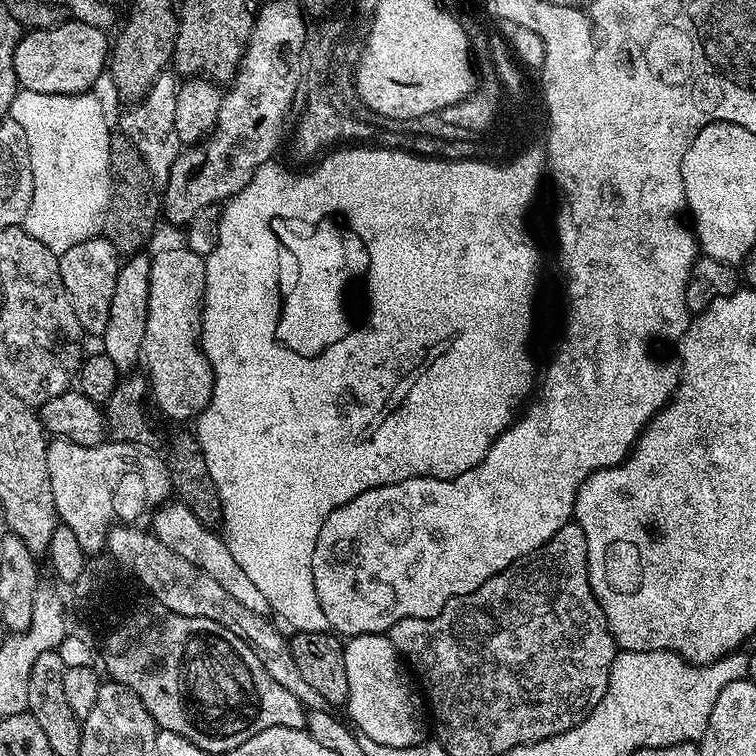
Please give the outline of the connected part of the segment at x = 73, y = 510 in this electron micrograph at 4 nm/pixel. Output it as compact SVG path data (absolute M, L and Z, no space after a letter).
M53 439L48 445L48 453L46 454L46 466L50 470L50 490L54 490L54 506L56 507L56 515L59 523L70 526L70 530L74 530L74 535L78 537L78 542L82 542L82 550L89 554L95 552L103 553L108 542L108 530L113 524L119 522L129 526L140 522L140 519L151 517L152 513L165 503L173 495L171 484L171 474L168 472L167 463L163 459L156 457L155 451L149 450L139 444L121 444L119 442L103 442L98 445L90 446L76 445L74 442L66 439Z

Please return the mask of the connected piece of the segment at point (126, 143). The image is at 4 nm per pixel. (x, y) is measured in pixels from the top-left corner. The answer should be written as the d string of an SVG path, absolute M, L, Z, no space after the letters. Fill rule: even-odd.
M113 135L110 164L113 196L104 212L100 232L121 255L135 255L143 249L141 247L149 240L156 220L161 217L162 196L142 153L125 135Z

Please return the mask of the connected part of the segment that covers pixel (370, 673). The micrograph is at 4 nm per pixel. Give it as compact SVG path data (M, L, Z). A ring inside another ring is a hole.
M375 632L351 637L344 644L344 657L348 683L346 711L352 715L351 723L358 729L359 735L374 738L374 742L382 746L395 748L409 748L425 743L425 697L413 673L406 667L400 651L387 635Z

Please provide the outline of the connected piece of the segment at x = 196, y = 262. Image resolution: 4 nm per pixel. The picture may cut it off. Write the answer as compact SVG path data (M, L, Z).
M186 246L168 248L152 256L150 302L142 364L152 386L157 409L172 420L195 421L206 410L214 390L214 374L200 346L200 327L204 321L206 294L205 257Z

